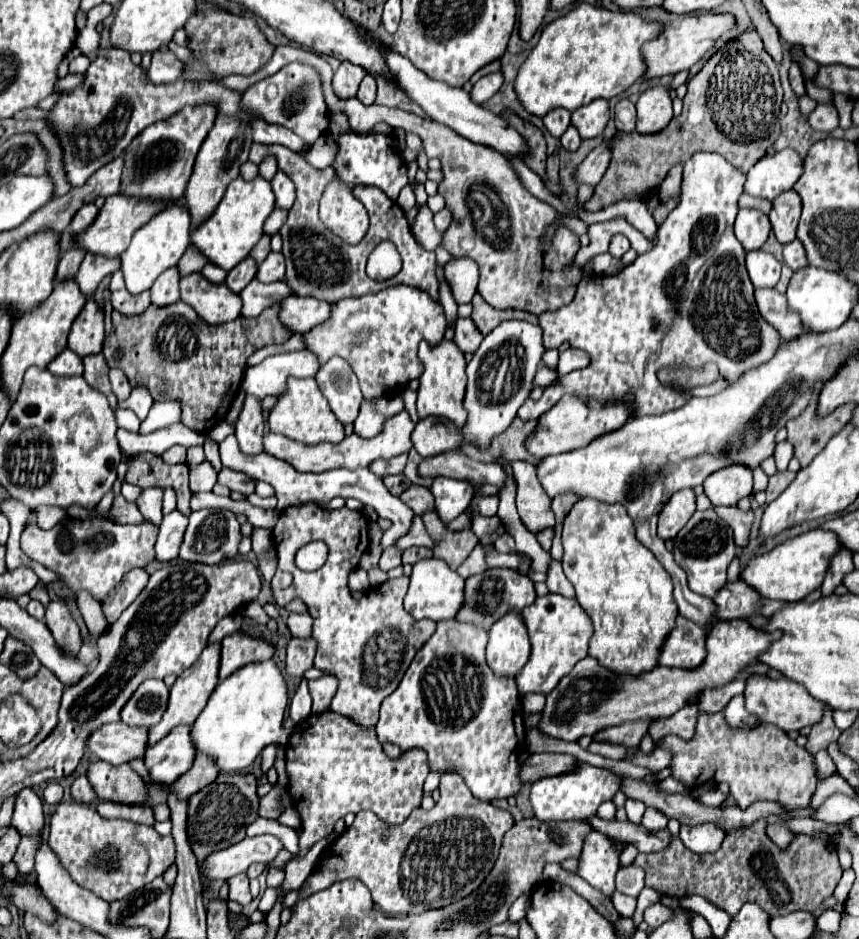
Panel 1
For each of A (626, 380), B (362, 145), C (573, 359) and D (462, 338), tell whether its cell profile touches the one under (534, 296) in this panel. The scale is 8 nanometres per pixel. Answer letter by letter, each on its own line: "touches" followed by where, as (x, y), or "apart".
A: touches (564, 304)
B: touches (361, 132)
C: apart
D: apart

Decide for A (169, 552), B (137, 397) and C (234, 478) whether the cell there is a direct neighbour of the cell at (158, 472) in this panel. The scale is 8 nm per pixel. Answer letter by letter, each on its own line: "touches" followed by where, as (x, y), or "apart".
A: touches (182, 513)
B: apart
C: apart

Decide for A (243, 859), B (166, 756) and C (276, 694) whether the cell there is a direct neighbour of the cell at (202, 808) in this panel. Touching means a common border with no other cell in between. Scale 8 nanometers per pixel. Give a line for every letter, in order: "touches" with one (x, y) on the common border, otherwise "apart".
A: touches (224, 847)
B: apart
C: touches (232, 772)

